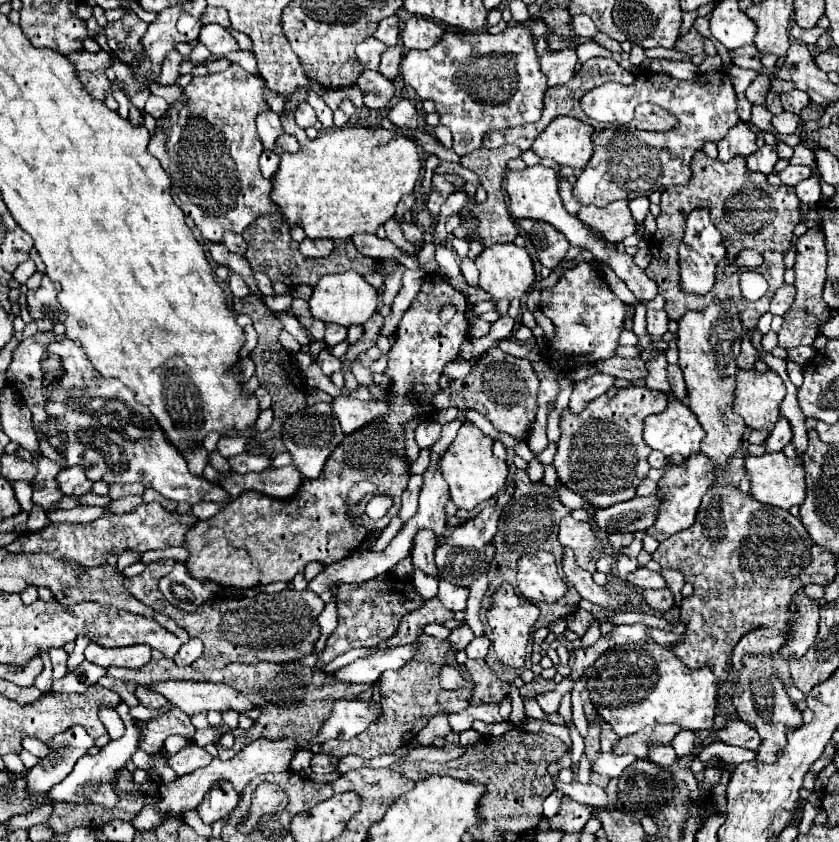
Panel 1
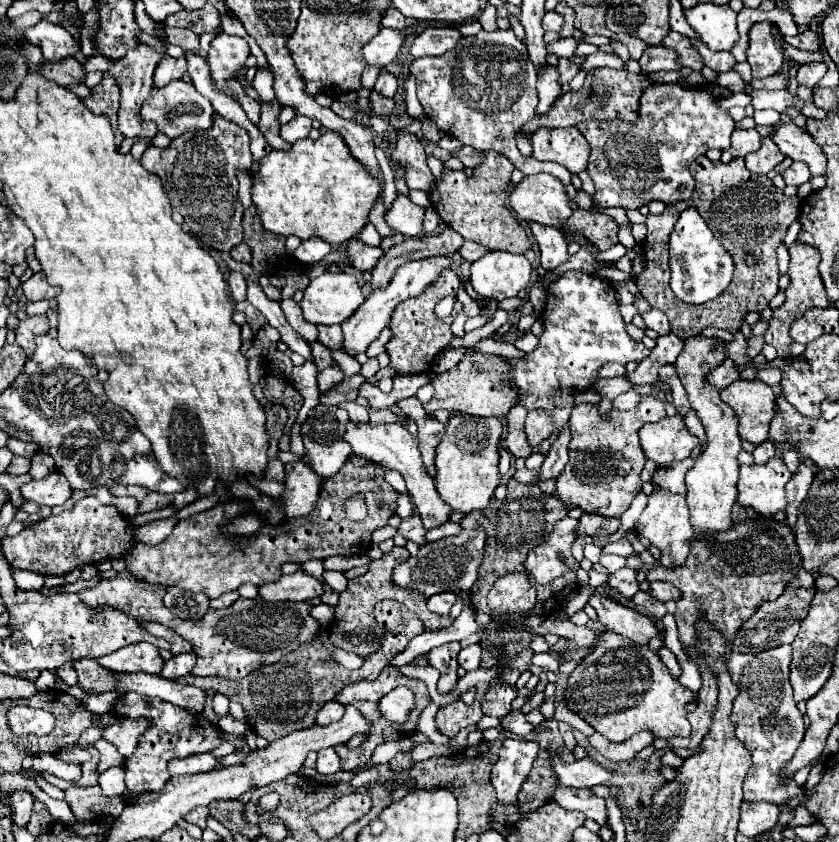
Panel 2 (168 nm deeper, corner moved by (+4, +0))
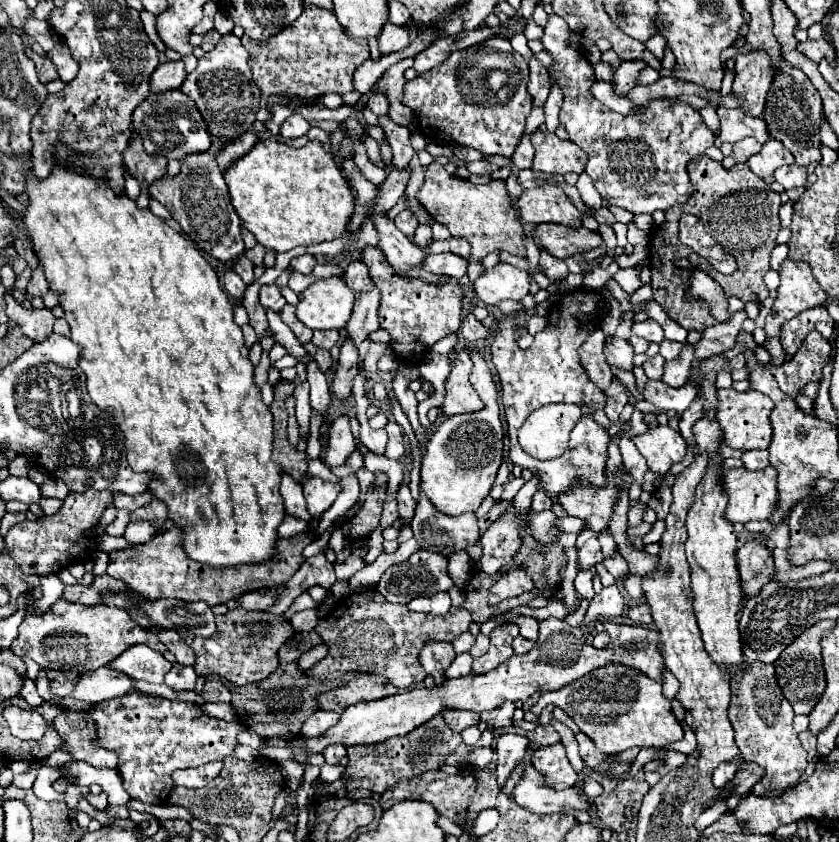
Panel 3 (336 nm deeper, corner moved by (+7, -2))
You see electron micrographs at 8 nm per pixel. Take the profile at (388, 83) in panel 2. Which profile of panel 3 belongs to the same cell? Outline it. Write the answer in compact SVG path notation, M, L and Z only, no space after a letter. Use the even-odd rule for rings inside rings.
M371 94L365 102L365 106L375 114L375 116L387 116L389 112L389 102L385 98L385 94Z

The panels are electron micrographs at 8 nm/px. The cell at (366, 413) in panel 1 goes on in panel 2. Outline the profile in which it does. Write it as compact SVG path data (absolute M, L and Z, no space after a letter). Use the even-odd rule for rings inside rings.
M350 420L346 426L344 440L352 446L354 454L358 454L370 462L382 464L388 470L396 470L404 476L408 494L412 496L412 502L414 502L426 530L448 522L448 514L452 512L452 508L448 508L448 504L444 504L440 500L440 494L434 488L434 480L424 472L422 458L418 452L418 442L408 434L408 430L402 424L372 424L370 420L358 424L358 422Z

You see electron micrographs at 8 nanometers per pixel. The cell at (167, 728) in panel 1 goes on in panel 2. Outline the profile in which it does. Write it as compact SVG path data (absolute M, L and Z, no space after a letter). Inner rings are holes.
M144 716L140 720L122 718L122 722L116 722L116 724L108 726L108 728L104 728L102 738L106 738L108 742L112 742L118 748L118 752L124 758L128 758L136 750L140 734L144 734L150 726L152 724L148 724L148 720L144 720Z

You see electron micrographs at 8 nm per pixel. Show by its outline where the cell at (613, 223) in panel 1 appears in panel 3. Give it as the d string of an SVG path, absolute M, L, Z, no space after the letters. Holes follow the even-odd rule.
M561 224L535 226L533 238L535 238L537 248L547 250L551 256L561 258L561 260L573 254L595 250L603 242L599 232L591 232L587 228L569 228Z

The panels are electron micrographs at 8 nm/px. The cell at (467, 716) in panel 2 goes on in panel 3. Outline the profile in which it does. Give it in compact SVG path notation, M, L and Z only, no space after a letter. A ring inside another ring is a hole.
M435 716L431 722L421 724L413 732L409 732L405 736L389 738L387 742L381 742L377 746L375 744L373 746L349 746L347 748L349 764L347 764L345 772L341 774L341 778L345 780L347 792L365 788L365 790L383 794L385 790L393 788L395 782L399 782L403 778L415 778L427 770L439 770L445 764L445 758L459 744L461 744L461 734L453 732L443 722L441 716Z

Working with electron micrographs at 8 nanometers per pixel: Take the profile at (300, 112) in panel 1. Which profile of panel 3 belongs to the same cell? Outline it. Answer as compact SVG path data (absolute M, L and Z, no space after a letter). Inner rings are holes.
M295 114L295 116L287 118L279 126L279 136L283 136L283 138L299 138L299 136L305 136L309 128L311 128L309 122L301 114Z

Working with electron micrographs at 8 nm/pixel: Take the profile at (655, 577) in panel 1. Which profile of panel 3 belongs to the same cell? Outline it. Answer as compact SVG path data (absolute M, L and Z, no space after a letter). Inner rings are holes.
M615 584L607 586L601 590L601 594L595 594L595 598L591 600L587 614L583 618L583 626L589 626L597 620L609 620L613 616L621 616L623 606L625 606L625 600L619 588Z

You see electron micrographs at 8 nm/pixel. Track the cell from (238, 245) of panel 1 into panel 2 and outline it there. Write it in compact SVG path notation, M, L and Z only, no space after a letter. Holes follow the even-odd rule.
M242 242L242 244L238 244L236 248L232 248L230 250L230 256L234 258L234 260L238 260L238 262L250 262L252 260L252 252L250 252L250 248Z

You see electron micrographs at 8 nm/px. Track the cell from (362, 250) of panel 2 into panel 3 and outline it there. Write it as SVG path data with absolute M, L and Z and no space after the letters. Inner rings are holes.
M355 258L347 270L345 270L345 284L355 292L355 294L361 294L361 292L369 292L373 288L373 282L369 278L369 272L367 272L367 266L363 262L359 262L359 258Z

